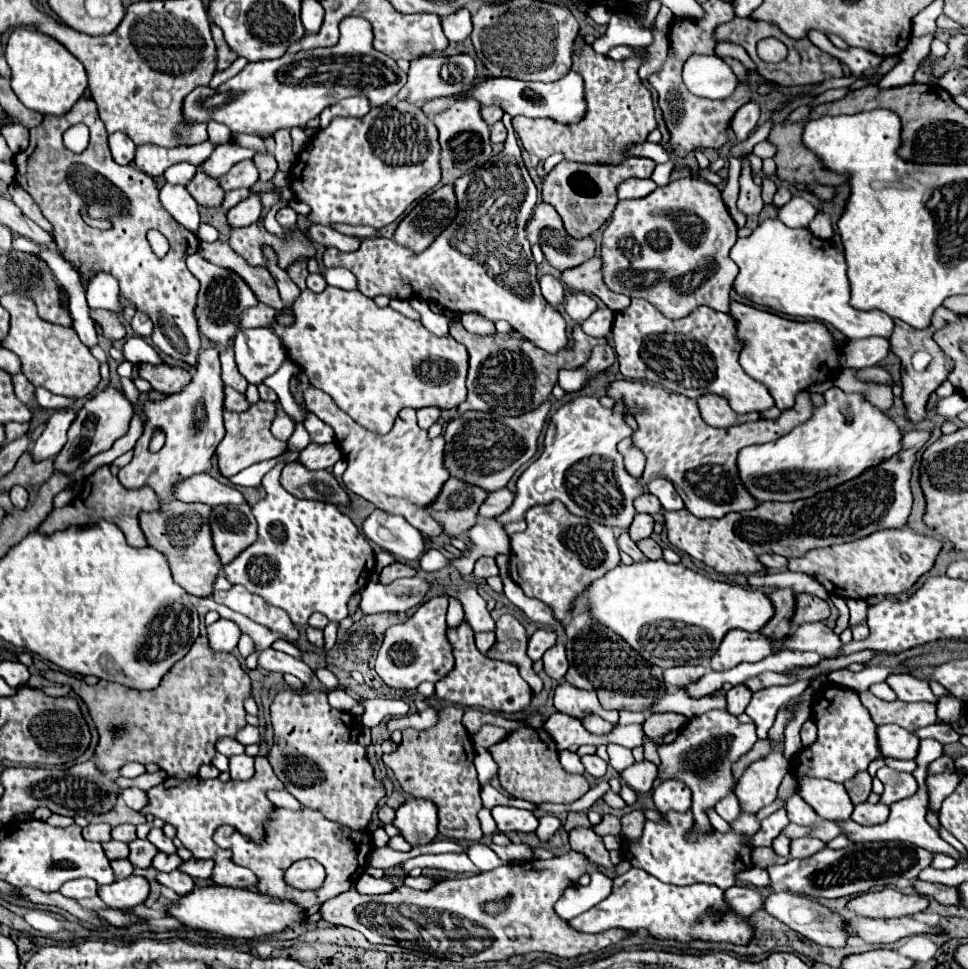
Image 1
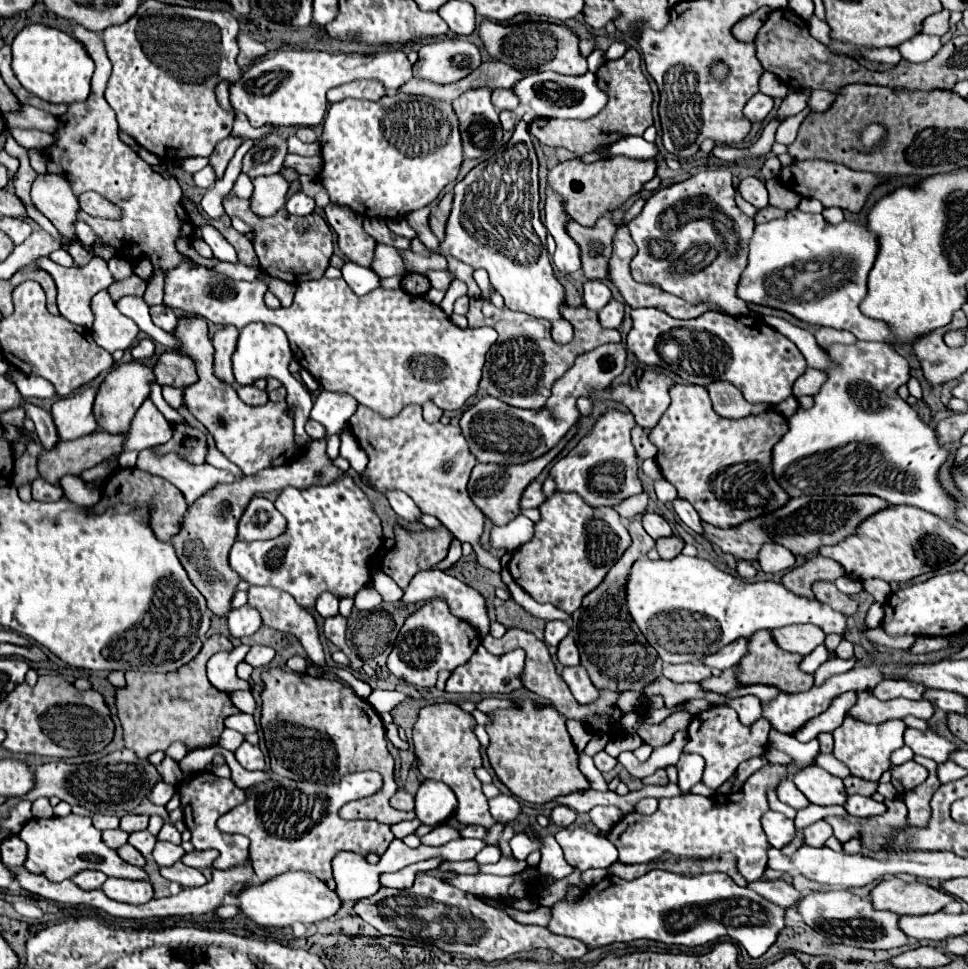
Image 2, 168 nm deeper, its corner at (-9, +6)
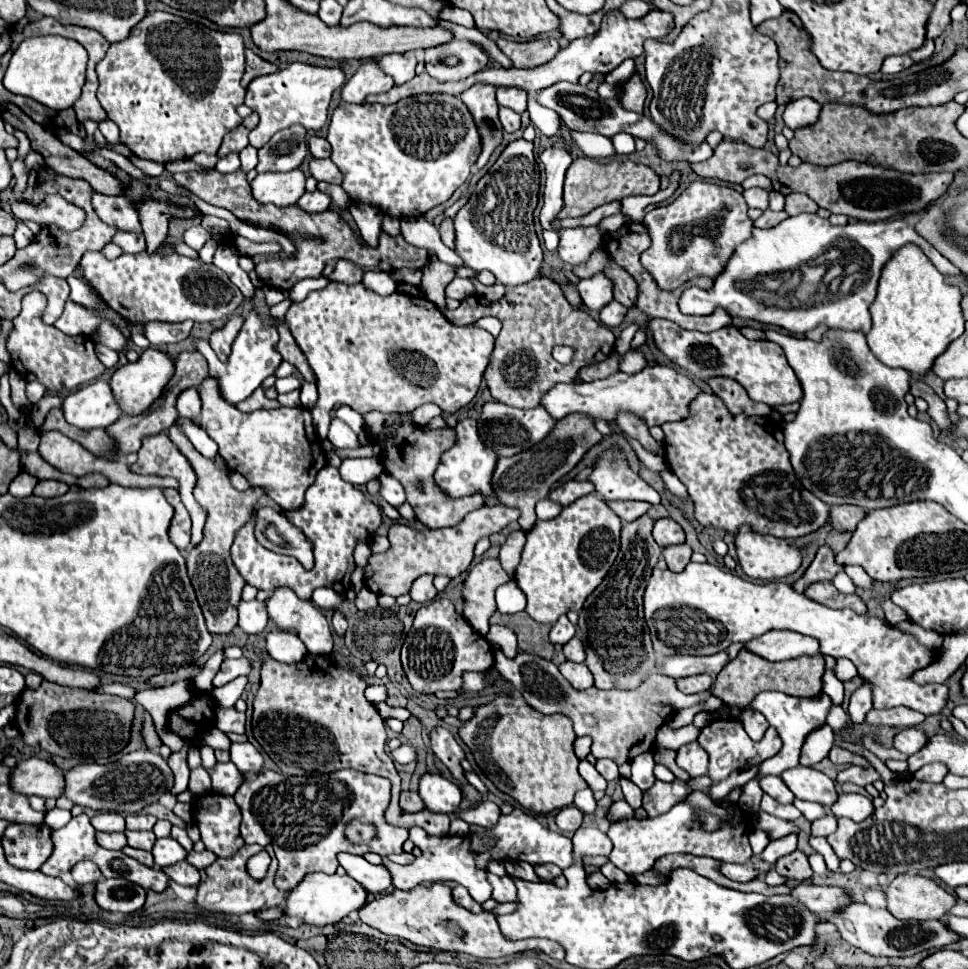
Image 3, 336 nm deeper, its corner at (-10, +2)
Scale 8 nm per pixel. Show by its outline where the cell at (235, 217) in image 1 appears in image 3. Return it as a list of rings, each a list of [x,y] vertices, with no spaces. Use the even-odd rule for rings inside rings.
[[[300,168],[290,172],[258,174],[252,182],[252,194],[262,204],[276,204],[278,208],[292,206],[304,194],[306,176]]]

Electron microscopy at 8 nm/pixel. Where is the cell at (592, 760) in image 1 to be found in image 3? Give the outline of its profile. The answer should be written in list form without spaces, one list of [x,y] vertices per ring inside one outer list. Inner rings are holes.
[[[598,760],[596,770],[606,778],[606,780],[616,780],[618,778],[618,764],[614,760]]]

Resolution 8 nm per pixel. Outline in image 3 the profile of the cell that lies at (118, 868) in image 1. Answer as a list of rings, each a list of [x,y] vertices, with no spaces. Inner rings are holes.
[[[126,846],[126,848],[122,848],[122,852],[124,852],[126,856],[130,856],[130,858],[134,858],[134,860],[138,860],[138,862],[144,864],[144,866],[154,866],[154,858],[152,858],[152,854],[146,852],[146,850],[136,850],[136,848]]]

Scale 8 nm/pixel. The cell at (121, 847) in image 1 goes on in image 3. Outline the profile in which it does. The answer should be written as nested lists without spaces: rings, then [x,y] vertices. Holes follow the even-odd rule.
[[[96,832],[96,842],[102,848],[108,848],[108,850],[122,850],[126,846],[126,836],[124,834],[104,834],[104,832]]]

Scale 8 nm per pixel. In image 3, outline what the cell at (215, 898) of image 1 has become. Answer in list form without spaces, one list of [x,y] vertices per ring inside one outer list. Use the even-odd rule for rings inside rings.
[[[314,872],[312,876],[306,876],[304,882],[300,882],[292,892],[286,894],[284,900],[284,916],[296,916],[302,918],[304,924],[312,926],[326,926],[326,924],[336,924],[344,916],[348,916],[354,910],[360,910],[366,902],[366,890],[360,888],[356,880],[350,876],[338,876],[338,874],[324,874],[324,872]]]

